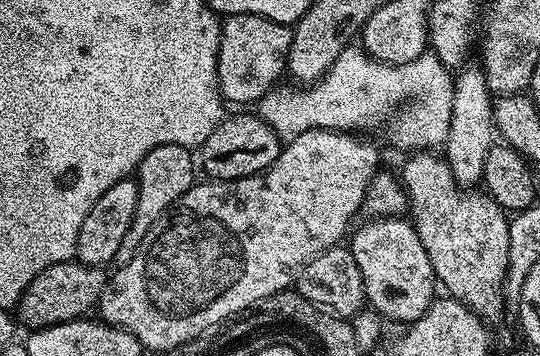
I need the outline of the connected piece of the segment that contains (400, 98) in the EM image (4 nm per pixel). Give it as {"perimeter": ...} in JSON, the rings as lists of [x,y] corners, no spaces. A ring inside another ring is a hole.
{"perimeter":[[[355,44],[343,50],[316,82],[295,88],[299,90],[279,89],[273,88],[259,99],[257,113],[280,140],[310,130],[367,132],[363,130],[385,121],[398,106],[412,101],[391,122],[391,142],[406,152],[431,152],[446,143],[455,95],[452,71],[434,52],[424,52],[409,64],[394,66],[371,58]]]}

